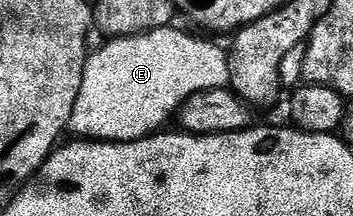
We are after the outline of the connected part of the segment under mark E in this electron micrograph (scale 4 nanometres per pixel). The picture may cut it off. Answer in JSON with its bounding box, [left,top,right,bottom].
[68,24,230,142]

